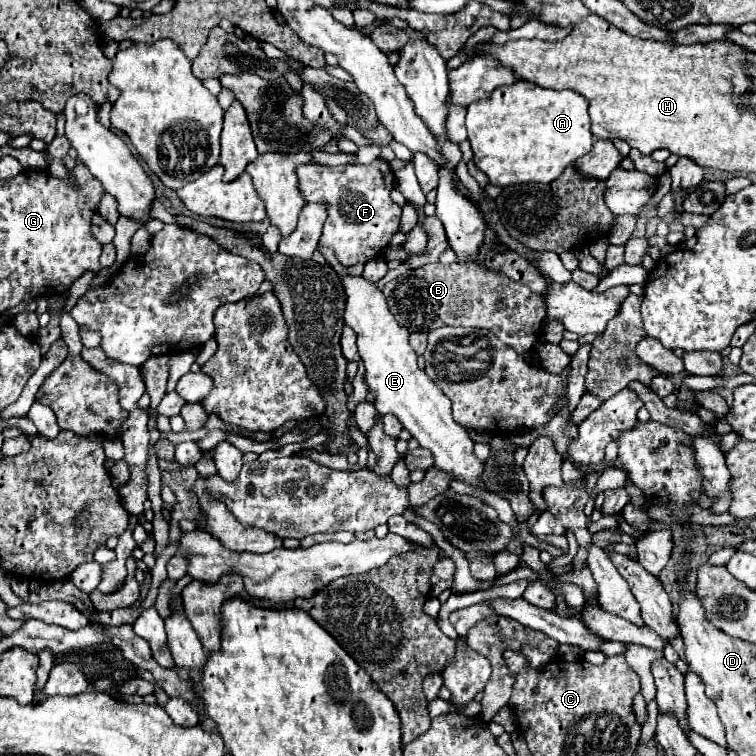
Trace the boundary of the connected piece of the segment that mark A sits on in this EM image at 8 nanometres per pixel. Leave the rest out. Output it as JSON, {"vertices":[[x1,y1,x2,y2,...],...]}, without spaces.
{"vertices":[[519,80,511,86,499,86,493,90,491,98,473,102,467,108,467,132,469,142,473,148,473,162,475,166,489,176,493,186,509,186,509,184,523,184,523,182,553,182,561,176,561,172,585,156,591,150,593,136,591,136,591,120,589,120,589,102,573,92,573,90,549,90,541,88,533,82]]}

